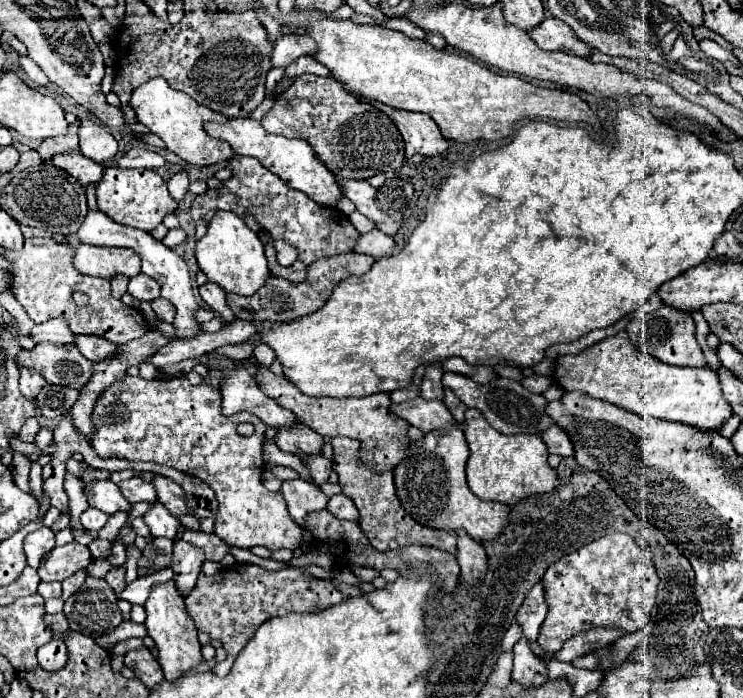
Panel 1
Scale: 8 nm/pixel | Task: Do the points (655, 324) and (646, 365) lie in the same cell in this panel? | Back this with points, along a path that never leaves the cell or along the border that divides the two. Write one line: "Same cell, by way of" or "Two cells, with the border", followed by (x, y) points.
Two cells, with the border (626, 329), (631, 342), (639, 350), (650, 354), (653, 358), (658, 358), (661, 362), (665, 362), (665, 364), (699, 368), (708, 366)

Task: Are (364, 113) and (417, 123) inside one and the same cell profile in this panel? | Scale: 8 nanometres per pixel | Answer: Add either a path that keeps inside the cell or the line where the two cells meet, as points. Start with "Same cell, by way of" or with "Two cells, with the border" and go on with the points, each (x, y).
Two cells, with the border (372, 103), (372, 105), (381, 109), (391, 118), (399, 129), (405, 143), (406, 159)

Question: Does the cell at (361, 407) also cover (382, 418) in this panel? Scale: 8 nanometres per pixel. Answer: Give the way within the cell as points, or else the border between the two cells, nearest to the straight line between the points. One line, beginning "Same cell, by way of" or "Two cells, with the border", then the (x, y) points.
Same cell, by way of (371, 416)

